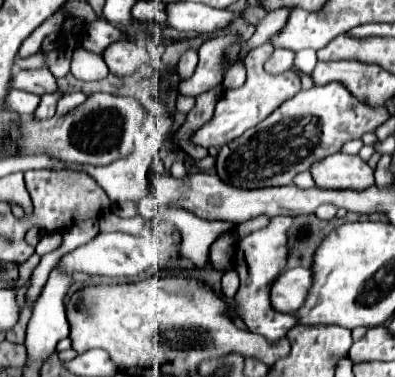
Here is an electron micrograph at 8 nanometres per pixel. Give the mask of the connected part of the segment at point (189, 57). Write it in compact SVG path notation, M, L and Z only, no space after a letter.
M189 49L181 55L179 59L179 65L177 65L177 71L179 71L179 77L191 77L191 73L195 71L195 65L199 61L199 51L197 49Z

